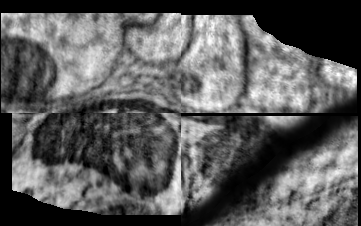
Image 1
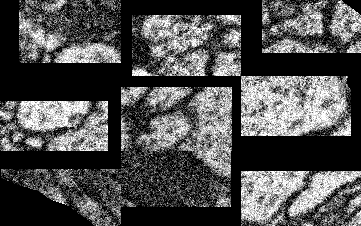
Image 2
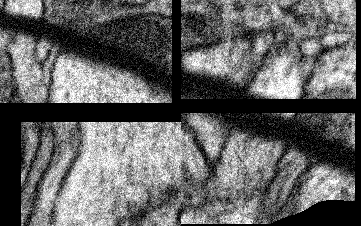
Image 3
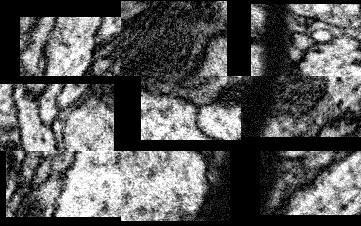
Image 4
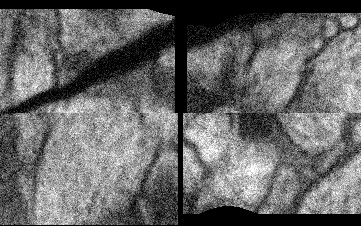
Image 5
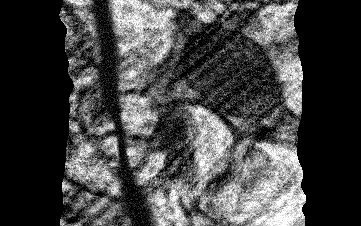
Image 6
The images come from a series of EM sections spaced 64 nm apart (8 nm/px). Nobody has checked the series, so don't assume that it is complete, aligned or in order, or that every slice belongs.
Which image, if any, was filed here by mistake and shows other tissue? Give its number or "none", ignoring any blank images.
1

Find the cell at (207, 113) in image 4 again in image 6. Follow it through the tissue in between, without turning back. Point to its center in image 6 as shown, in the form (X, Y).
(133, 114)

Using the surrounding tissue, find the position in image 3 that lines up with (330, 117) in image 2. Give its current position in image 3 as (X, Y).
(67, 194)

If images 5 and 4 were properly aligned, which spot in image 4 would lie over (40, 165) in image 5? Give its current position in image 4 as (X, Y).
(70, 181)

